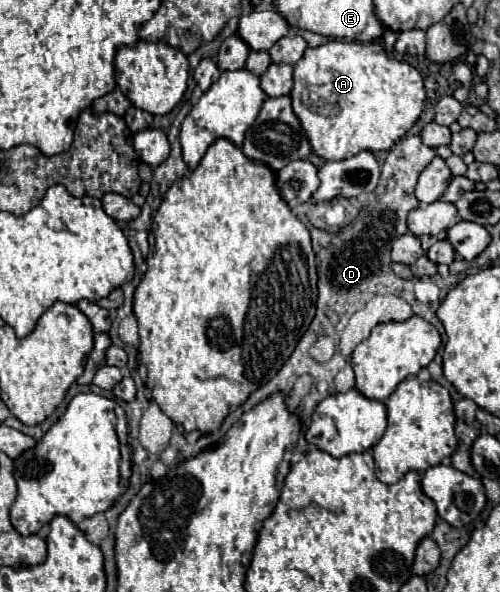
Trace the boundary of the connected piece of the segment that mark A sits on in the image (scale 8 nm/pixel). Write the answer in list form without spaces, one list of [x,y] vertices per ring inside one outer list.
[[[334,39],[326,45],[304,51],[302,59],[294,65],[294,89],[290,99],[296,117],[304,125],[304,133],[312,145],[312,151],[324,161],[340,161],[354,157],[360,151],[376,153],[392,149],[392,145],[400,141],[400,137],[404,137],[420,117],[426,93],[420,73],[408,63],[386,57],[384,45],[380,41],[360,43]]]

